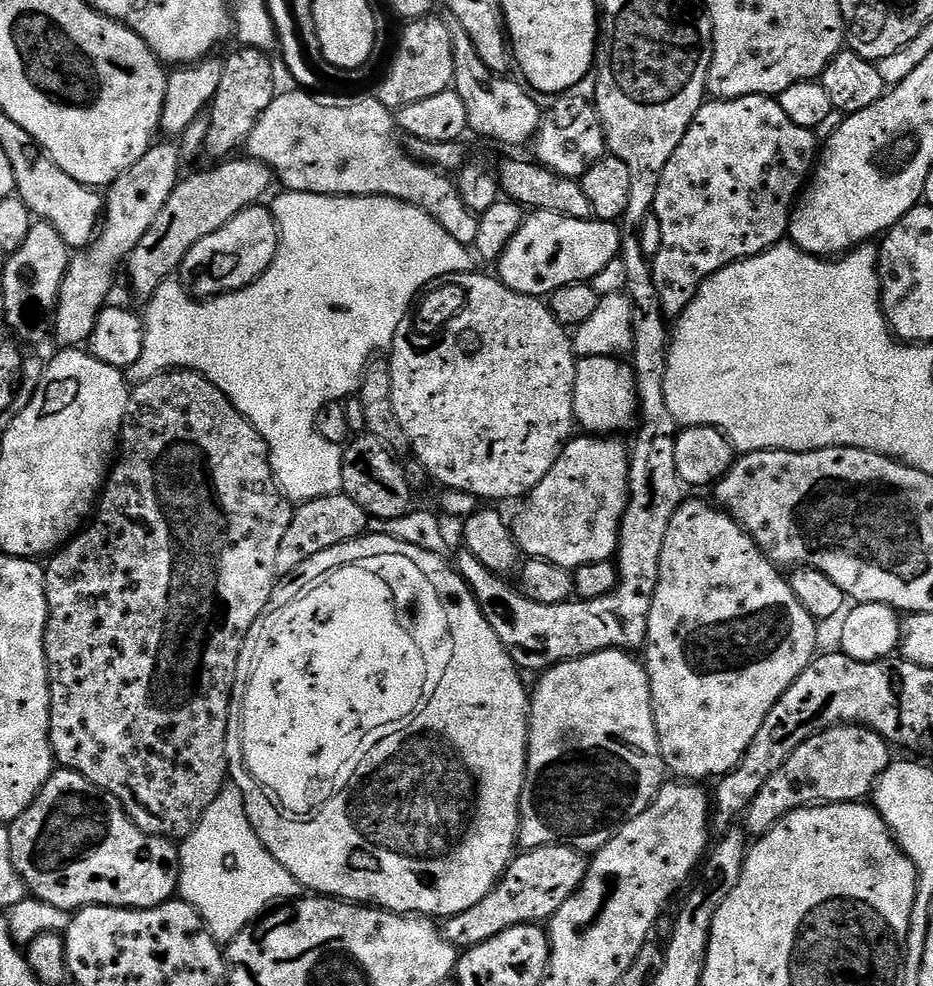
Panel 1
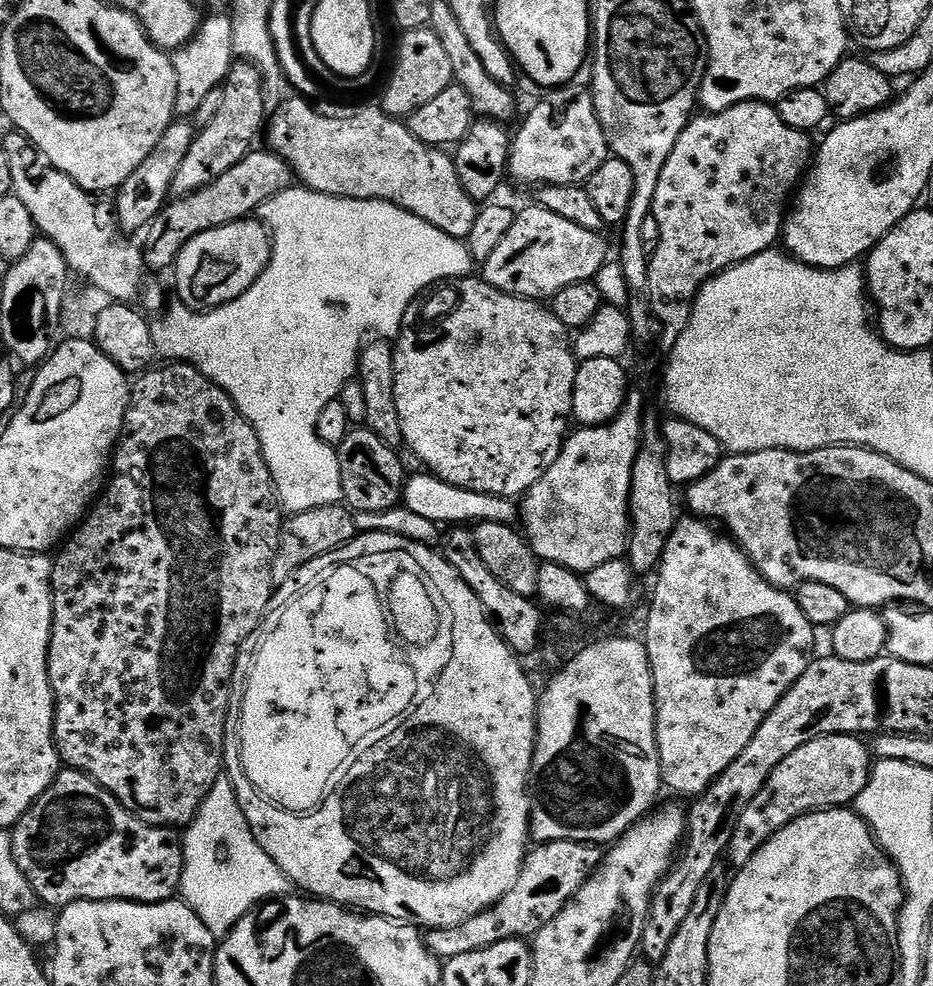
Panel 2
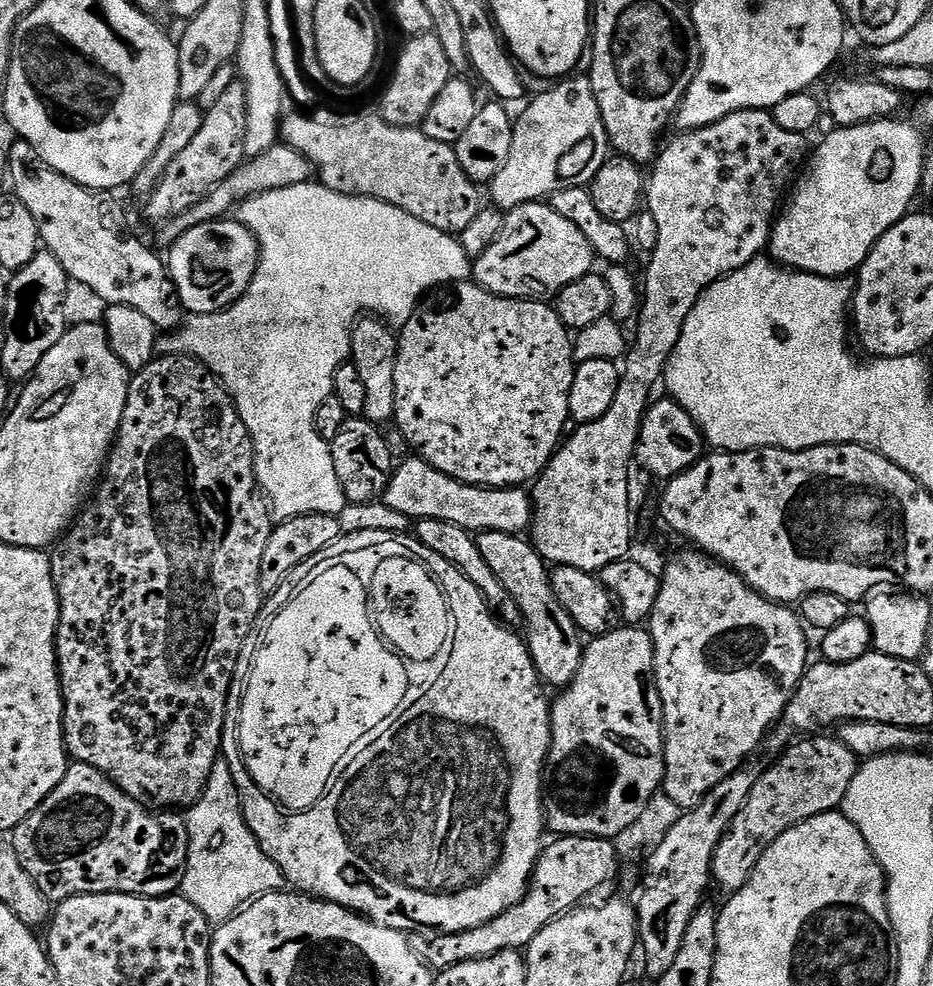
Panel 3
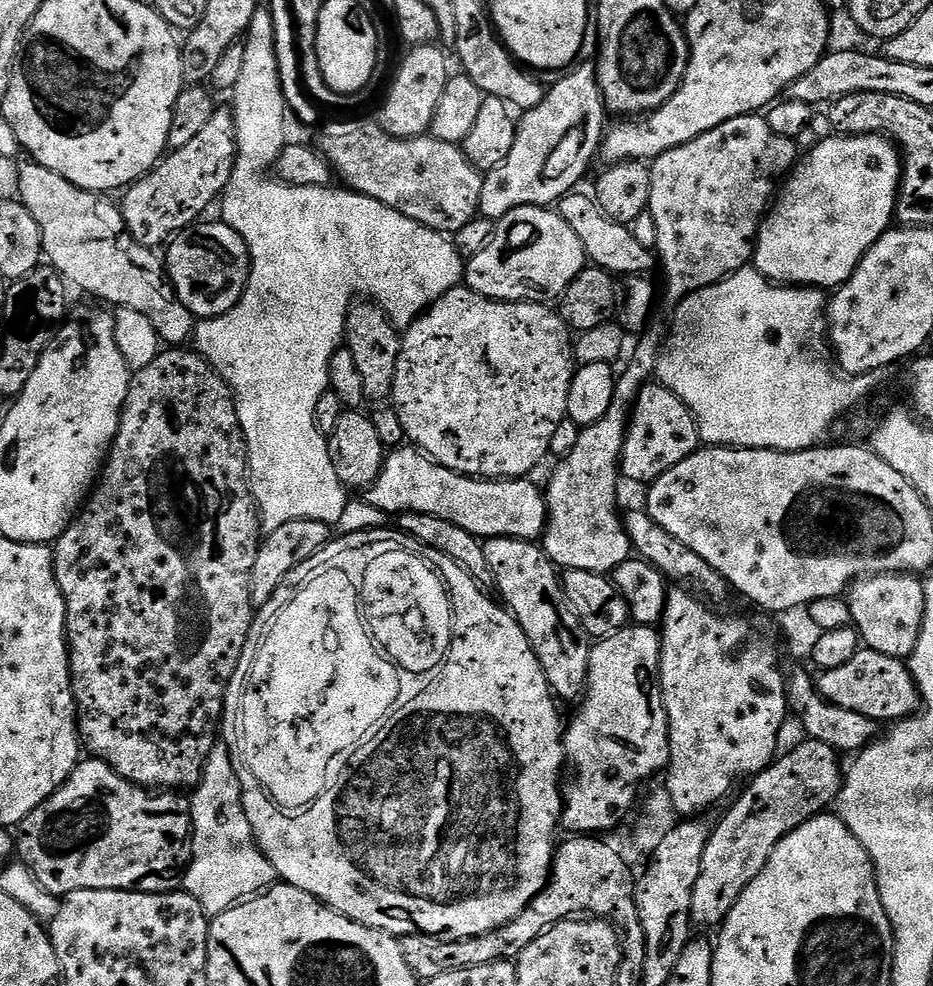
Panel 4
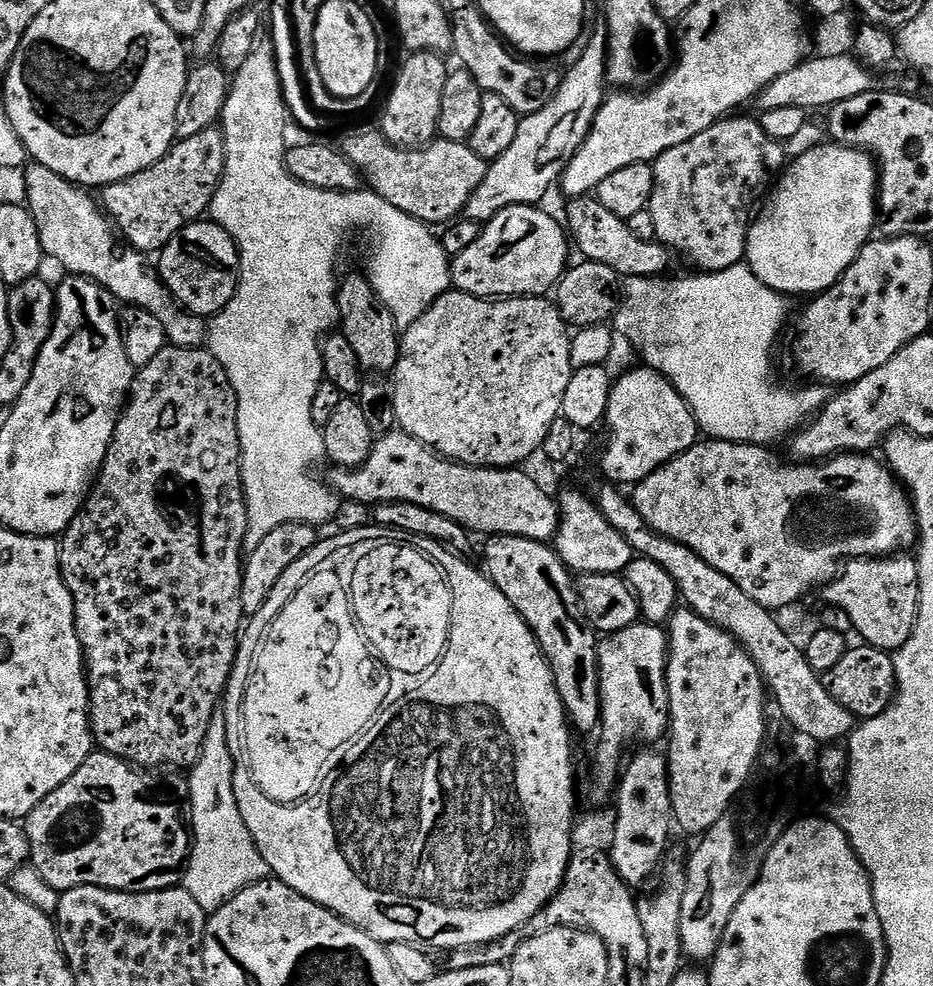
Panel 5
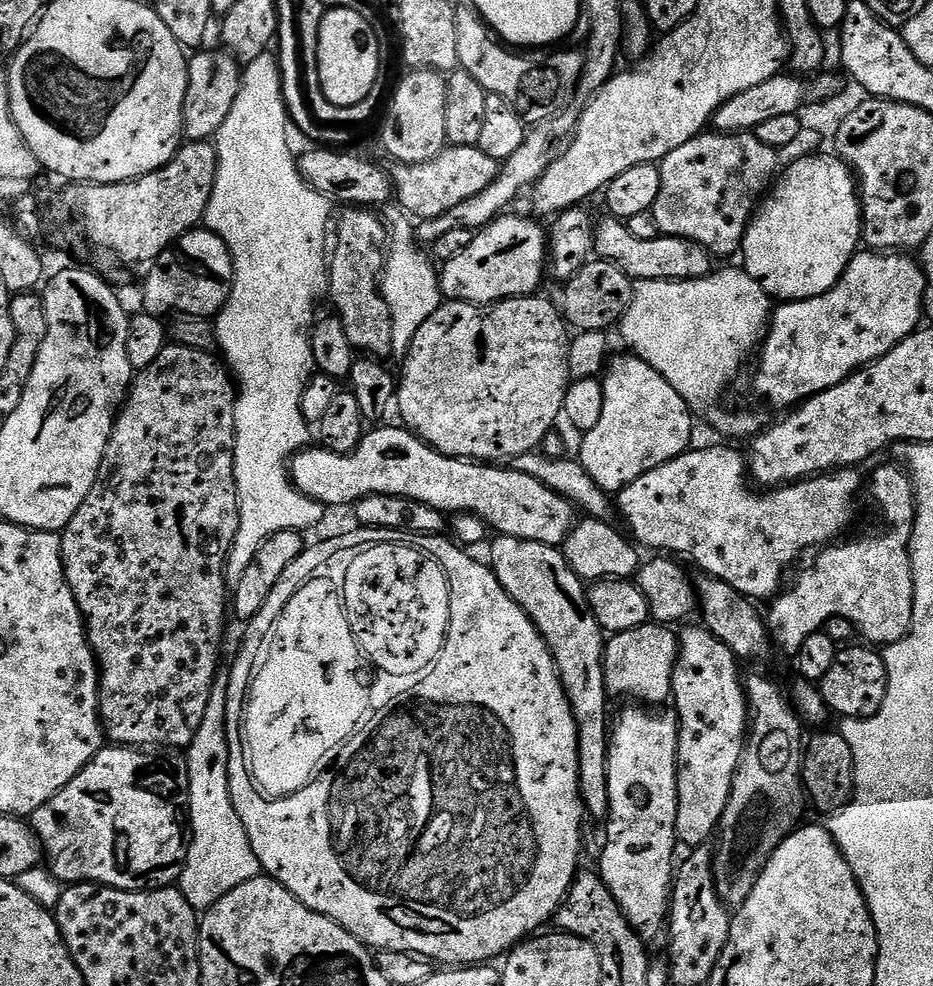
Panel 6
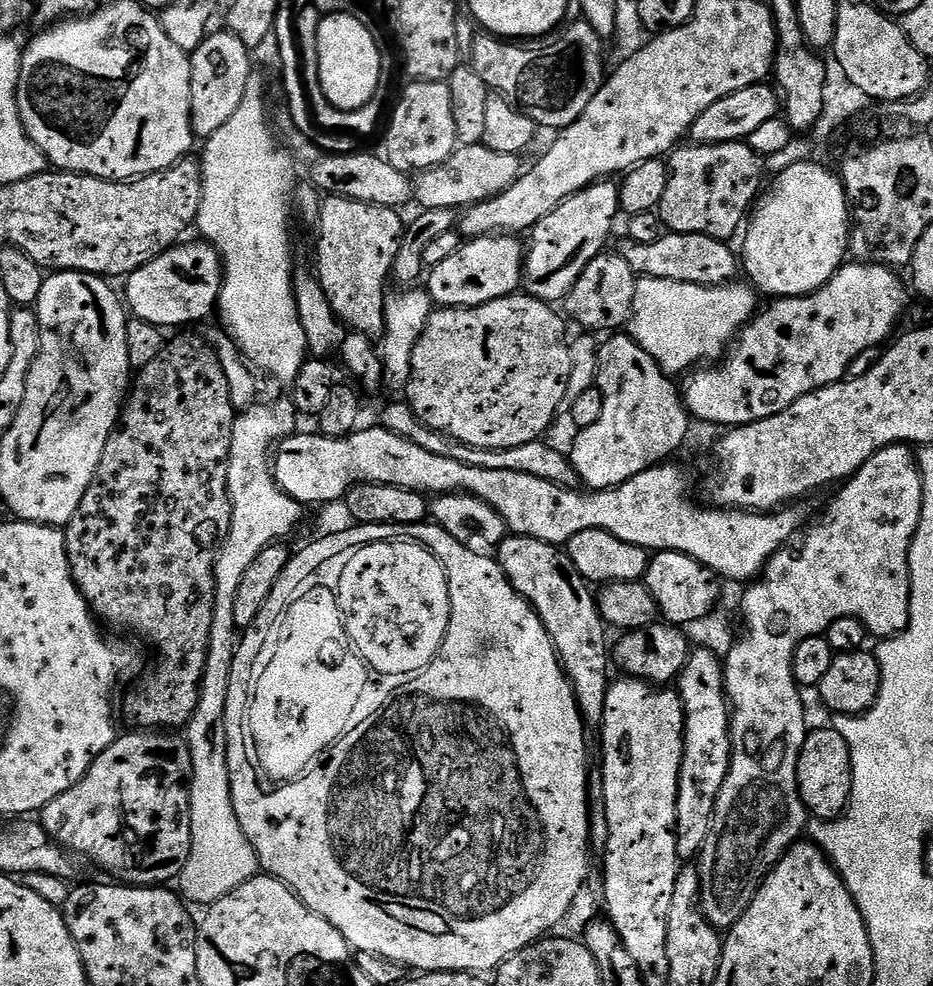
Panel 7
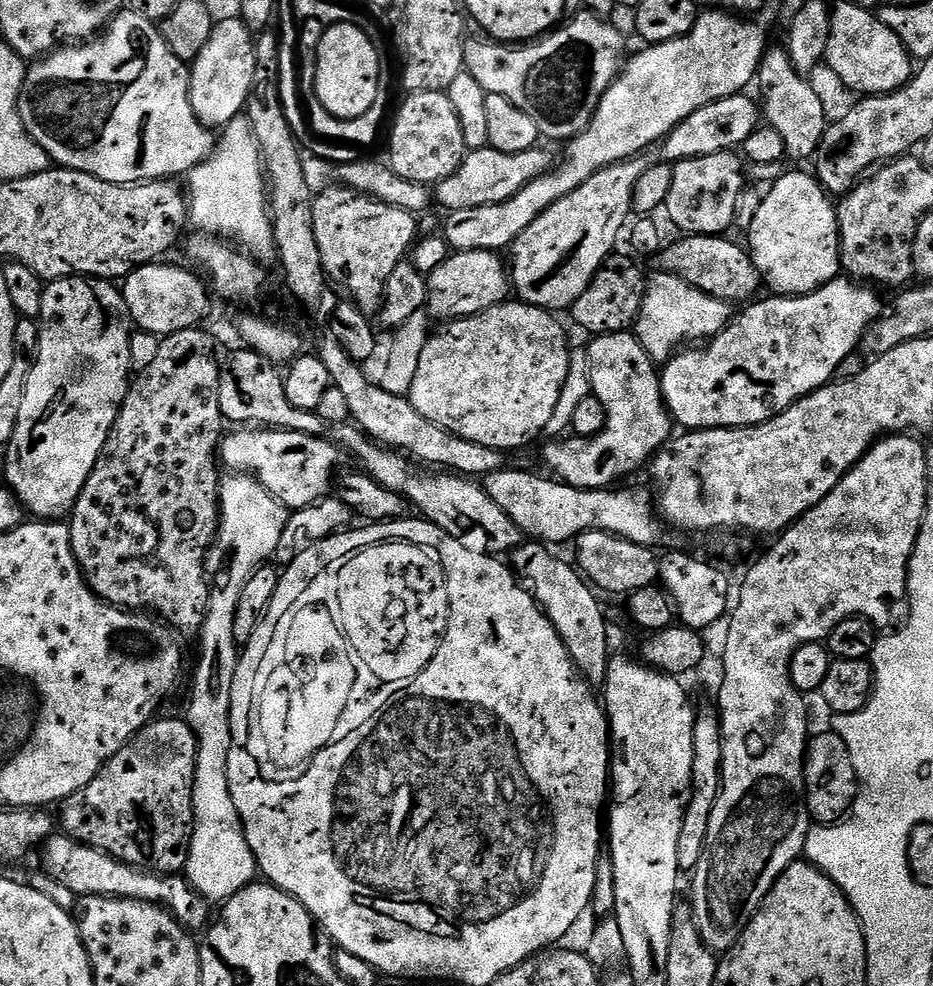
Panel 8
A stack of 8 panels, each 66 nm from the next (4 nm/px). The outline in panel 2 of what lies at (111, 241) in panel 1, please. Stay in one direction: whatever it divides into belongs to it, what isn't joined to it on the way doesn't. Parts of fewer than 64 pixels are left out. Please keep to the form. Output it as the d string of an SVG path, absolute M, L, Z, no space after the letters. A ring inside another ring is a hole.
M173 119L166 134L158 138L158 146L150 150L146 162L142 162L142 166L138 166L138 170L134 170L134 174L130 174L130 178L126 178L126 182L115 193L116 219L125 233L133 234L132 232L136 231L139 233L147 229L153 218L164 209L165 204L169 203L174 174L178 172L178 166L182 166L182 158L190 154L190 146L196 134L197 129L193 128L187 119Z

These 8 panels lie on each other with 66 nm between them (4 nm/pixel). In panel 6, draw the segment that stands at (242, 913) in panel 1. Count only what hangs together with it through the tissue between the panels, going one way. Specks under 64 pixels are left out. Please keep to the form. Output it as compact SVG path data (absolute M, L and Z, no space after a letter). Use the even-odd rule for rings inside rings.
M227 671L217 672L210 702L206 702L206 714L202 714L202 726L198 726L191 744L186 749L190 843L188 860L184 864L184 872L180 875L178 887L186 902L190 902L190 906L197 910L207 910L214 902L218 902L218 898L230 894L230 890L242 886L242 882L250 882L262 872L258 858L250 846L250 838L238 814L234 814L234 802L230 802L228 677Z

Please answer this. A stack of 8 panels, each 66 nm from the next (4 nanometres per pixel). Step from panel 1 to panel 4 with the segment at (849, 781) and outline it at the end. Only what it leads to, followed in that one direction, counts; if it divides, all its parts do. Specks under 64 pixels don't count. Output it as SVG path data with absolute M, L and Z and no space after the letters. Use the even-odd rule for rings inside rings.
M805 739L803 743L751 777L752 785L733 802L732 809L720 821L715 821L710 842L706 842L706 854L702 854L702 870L694 882L692 923L697 929L715 929L723 924L742 890L766 866L774 846L786 834L835 805L842 783L841 757L817 740Z

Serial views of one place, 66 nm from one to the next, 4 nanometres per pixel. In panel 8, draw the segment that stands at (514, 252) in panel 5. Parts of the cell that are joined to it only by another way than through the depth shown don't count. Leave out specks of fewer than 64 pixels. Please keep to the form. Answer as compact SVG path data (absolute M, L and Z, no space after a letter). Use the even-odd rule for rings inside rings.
M470 250L469 252L452 252L438 270L427 273L428 286L427 311L440 322L451 322L466 316L476 316L487 308L501 303L505 299L504 291L509 291L510 276L506 264L495 252Z

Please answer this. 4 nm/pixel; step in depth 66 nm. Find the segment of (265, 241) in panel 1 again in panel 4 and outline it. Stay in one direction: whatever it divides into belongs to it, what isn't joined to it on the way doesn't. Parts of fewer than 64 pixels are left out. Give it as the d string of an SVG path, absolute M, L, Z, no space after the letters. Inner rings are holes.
M197 222L182 232L177 232L167 245L168 260L166 256L166 276L176 297L190 309L197 318L221 316L226 314L242 298L244 289L248 287L248 269L252 266L252 259L248 257L246 242L233 228L223 222L204 224Z

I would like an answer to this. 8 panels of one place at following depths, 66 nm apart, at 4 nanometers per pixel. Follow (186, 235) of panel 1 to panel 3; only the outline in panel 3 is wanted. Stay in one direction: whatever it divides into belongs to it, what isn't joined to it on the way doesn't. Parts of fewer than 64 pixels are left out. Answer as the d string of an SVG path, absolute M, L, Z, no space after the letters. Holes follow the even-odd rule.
M277 142L270 146L270 150L245 159L244 163L238 166L238 170L234 170L234 174L230 174L226 182L218 182L218 186L214 186L214 190L210 190L210 194L206 194L206 198L202 198L198 206L190 206L186 214L178 214L172 220L165 220L159 225L157 232L160 233L157 234L156 240L161 244L161 249L167 250L175 240L182 238L182 234L186 234L186 230L211 220L225 219L229 214L235 213L242 202L258 194L266 194L270 190L286 190L290 186L302 186L309 183L313 176L313 166L306 157L298 154L298 150L294 150L289 144Z

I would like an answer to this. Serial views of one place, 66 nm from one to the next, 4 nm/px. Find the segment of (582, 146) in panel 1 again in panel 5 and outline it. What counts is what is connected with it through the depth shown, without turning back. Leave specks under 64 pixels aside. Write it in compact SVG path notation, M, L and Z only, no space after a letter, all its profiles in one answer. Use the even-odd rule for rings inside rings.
M600 25L592 32L588 45L572 64L572 69L563 73L560 85L552 101L534 114L523 117L518 126L518 135L510 142L510 150L488 165L482 186L470 194L463 215L481 226L494 219L502 210L519 204L541 203L540 199L561 183L564 170L586 142L594 118L606 99L608 74L608 25Z

